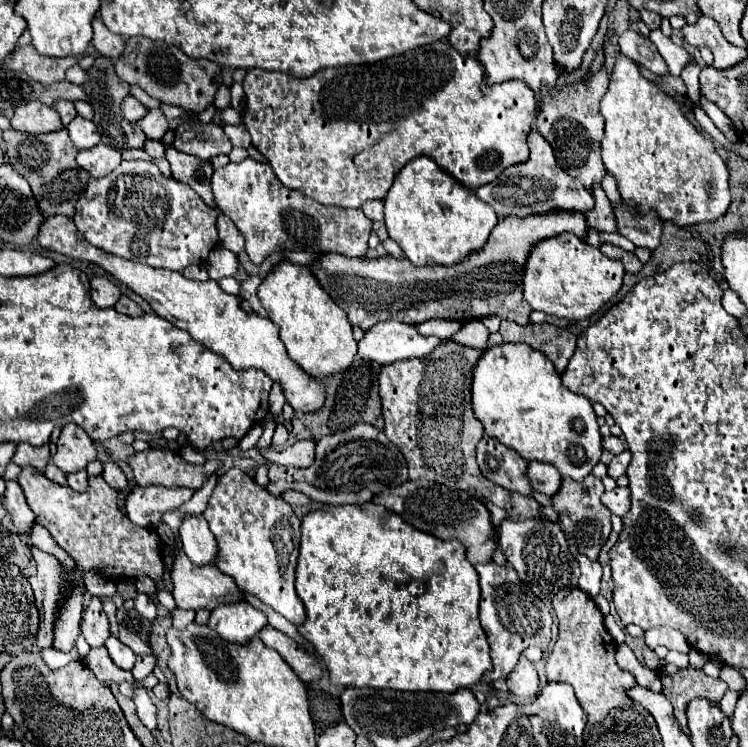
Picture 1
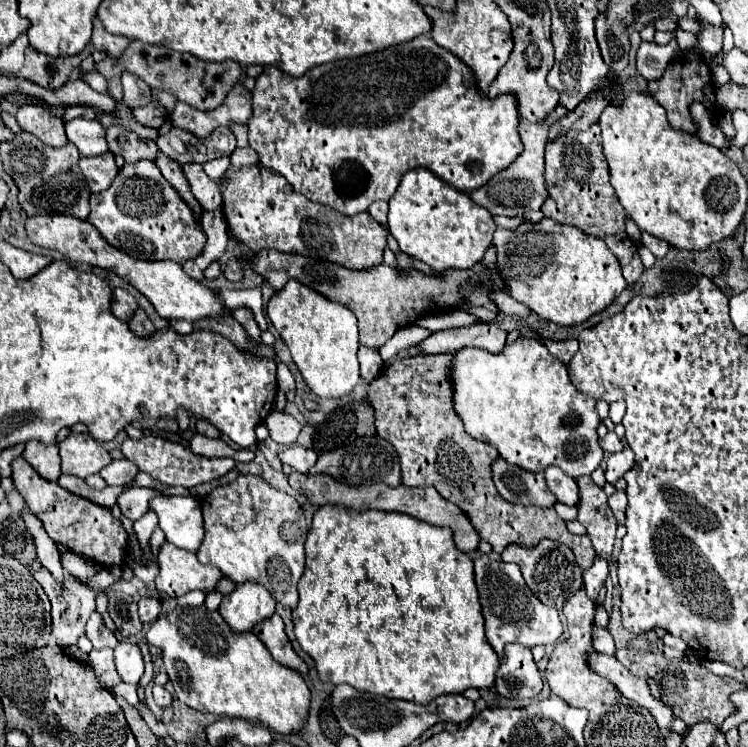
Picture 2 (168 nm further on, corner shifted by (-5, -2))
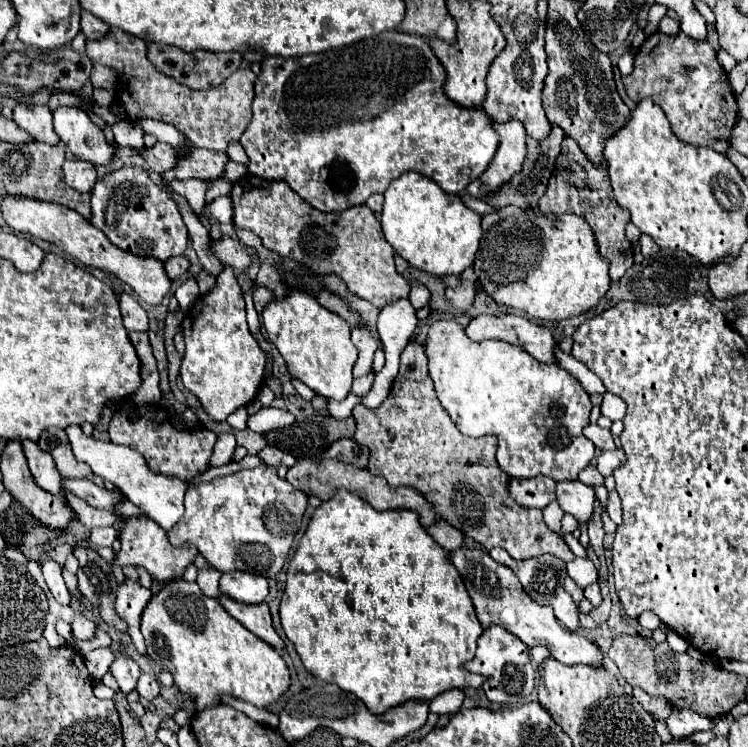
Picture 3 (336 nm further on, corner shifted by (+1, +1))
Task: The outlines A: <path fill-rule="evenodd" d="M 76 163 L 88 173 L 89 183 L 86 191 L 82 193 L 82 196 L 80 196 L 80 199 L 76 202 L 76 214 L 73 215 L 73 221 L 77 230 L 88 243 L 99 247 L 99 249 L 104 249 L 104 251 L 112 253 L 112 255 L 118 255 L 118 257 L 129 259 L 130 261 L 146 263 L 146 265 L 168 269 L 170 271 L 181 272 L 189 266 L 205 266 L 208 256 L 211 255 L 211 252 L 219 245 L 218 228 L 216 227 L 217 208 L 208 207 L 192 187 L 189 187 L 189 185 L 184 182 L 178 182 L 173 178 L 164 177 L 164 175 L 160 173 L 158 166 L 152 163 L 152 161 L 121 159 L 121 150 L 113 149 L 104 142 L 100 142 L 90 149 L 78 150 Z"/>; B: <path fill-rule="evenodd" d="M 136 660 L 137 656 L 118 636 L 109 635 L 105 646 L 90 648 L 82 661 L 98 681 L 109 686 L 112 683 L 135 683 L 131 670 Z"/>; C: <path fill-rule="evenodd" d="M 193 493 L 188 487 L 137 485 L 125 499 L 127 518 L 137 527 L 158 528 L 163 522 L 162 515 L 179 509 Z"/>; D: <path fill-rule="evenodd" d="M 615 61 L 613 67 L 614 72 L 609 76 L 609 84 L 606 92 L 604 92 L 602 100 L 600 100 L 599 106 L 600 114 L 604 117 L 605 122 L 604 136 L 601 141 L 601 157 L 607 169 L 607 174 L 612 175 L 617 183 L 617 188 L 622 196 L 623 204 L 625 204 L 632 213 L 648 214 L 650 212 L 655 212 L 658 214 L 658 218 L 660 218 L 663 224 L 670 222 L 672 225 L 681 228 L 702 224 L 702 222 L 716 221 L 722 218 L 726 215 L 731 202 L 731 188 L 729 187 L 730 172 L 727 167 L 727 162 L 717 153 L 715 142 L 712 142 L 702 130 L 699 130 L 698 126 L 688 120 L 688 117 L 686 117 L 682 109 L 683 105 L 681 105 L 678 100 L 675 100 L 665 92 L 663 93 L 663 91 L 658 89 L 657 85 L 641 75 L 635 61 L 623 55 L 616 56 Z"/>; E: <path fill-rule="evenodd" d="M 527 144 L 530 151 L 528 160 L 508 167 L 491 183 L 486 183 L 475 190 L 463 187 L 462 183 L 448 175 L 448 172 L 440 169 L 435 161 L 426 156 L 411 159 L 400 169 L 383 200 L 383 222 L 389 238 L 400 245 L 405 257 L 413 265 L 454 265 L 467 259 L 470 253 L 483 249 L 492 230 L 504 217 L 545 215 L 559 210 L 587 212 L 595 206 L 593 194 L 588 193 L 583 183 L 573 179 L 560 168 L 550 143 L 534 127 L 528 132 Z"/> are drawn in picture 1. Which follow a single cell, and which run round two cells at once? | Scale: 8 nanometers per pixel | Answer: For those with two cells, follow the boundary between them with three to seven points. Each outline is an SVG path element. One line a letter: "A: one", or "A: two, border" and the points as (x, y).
A: two, border (123, 160), (104, 176), (89, 178)
B: two, border (105, 645), (109, 657), (118, 666), (130, 671)
C: one
D: one
E: two, border (473, 190), (473, 193), (483, 200), (499, 219)

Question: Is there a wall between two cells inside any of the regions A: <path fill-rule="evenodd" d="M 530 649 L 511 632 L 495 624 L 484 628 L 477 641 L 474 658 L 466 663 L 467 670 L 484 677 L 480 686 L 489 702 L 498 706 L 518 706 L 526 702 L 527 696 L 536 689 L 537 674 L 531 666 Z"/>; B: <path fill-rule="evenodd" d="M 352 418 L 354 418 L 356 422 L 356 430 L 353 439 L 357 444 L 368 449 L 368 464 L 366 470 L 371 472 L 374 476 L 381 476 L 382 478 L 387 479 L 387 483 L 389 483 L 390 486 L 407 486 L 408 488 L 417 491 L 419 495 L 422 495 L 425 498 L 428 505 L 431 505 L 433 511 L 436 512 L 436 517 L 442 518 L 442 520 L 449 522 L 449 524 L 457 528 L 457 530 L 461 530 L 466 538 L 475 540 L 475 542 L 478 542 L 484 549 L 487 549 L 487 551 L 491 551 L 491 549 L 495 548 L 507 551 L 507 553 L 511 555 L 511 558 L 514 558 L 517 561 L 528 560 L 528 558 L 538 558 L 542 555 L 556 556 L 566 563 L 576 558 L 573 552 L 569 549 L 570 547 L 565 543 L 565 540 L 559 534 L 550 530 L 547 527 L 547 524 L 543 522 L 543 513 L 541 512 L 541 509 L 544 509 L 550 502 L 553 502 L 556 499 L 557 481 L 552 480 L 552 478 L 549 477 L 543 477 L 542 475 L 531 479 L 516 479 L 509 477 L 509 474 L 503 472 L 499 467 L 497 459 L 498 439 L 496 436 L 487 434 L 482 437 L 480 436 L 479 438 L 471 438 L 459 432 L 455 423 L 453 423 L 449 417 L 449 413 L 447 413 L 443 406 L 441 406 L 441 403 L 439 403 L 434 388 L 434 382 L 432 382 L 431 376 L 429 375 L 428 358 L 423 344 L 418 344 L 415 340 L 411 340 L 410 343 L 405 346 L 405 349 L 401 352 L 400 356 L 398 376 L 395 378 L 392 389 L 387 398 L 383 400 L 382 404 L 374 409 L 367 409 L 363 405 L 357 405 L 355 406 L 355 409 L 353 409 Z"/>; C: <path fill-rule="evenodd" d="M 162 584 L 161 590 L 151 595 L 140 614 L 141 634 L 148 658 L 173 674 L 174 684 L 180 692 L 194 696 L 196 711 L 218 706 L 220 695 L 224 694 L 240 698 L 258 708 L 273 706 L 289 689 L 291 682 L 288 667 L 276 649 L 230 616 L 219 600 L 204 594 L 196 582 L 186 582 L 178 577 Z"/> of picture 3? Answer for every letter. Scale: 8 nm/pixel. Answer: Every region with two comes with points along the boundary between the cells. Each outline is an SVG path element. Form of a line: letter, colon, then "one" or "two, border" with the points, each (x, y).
A: one
B: two, border (512, 478), (508, 484), (510, 495), (521, 505), (540, 509)
C: one

